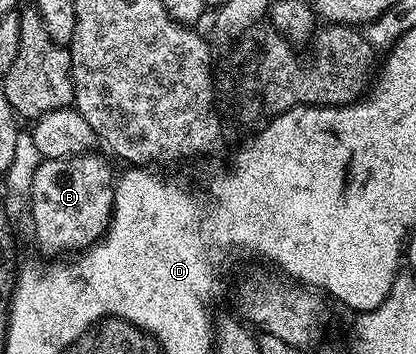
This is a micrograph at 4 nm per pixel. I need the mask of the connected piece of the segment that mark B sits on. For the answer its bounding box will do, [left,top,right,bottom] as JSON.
[30,155,114,255]

